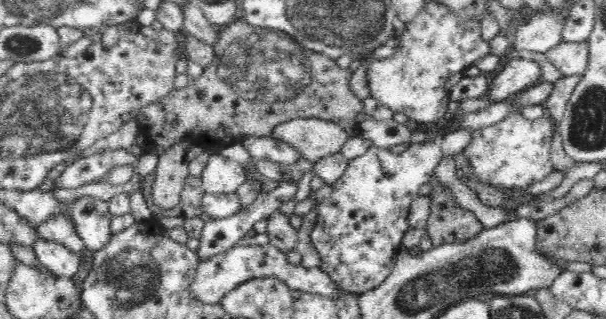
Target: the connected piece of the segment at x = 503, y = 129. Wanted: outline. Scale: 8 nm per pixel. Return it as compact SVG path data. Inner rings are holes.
M515 112L501 122L475 129L463 153L481 182L502 190L515 187L523 189L553 172L550 155L553 132L553 119L547 114L537 120L529 120L520 112Z

